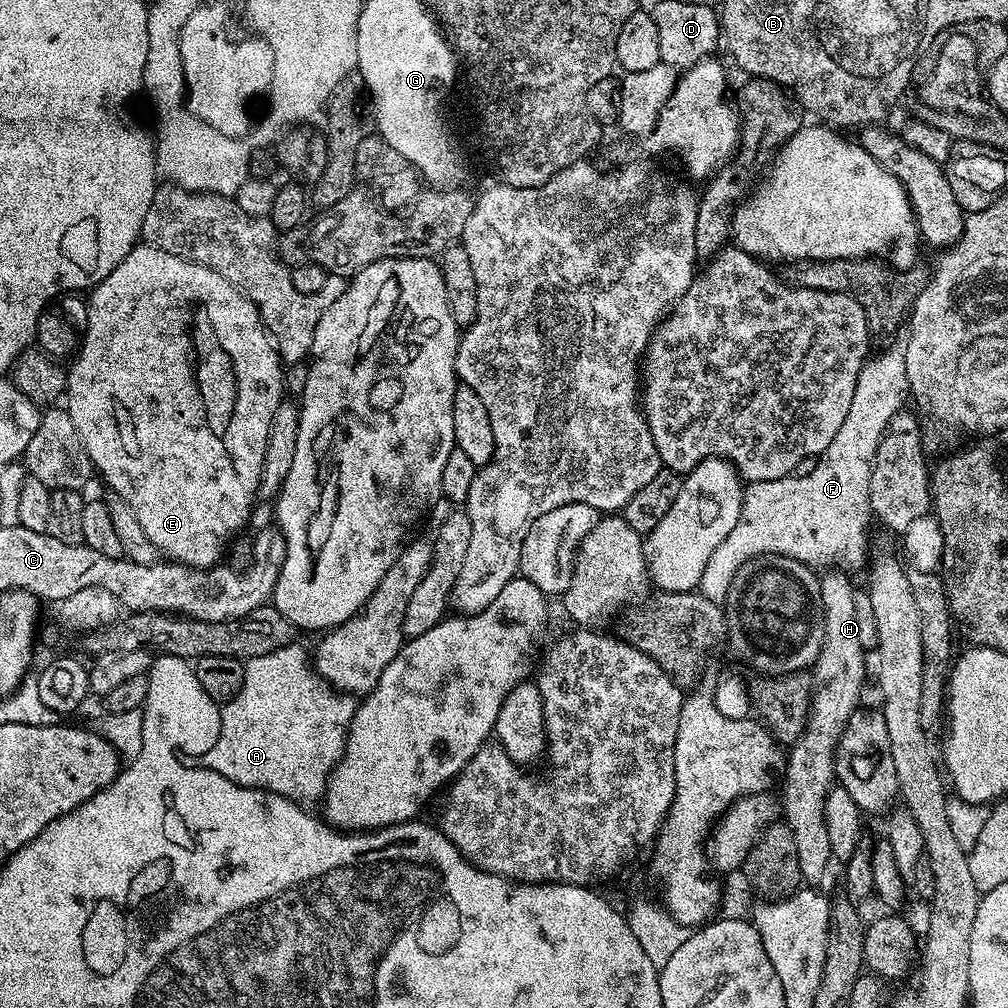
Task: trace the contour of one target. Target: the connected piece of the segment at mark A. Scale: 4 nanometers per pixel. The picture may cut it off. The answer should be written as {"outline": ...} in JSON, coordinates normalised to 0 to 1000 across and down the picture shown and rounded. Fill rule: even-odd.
{"outline":[[[291,637],[280,641],[276,645],[272,645],[268,649],[260,649],[256,653],[245,656],[242,659],[242,676],[240,677],[240,685],[237,690],[233,690],[231,694],[225,695],[218,704],[218,727],[213,736],[205,739],[206,746],[200,754],[201,761],[212,764],[216,768],[220,768],[224,772],[228,772],[228,776],[232,776],[236,780],[244,780],[245,782],[259,782],[265,786],[271,786],[277,790],[283,790],[286,794],[290,794],[293,798],[299,800],[310,800],[310,798],[320,791],[323,780],[325,779],[325,770],[333,763],[334,756],[339,752],[341,747],[341,737],[345,735],[345,722],[349,718],[349,713],[355,701],[355,694],[352,689],[342,688],[333,686],[332,683],[321,678],[316,671],[313,670],[311,660],[308,658],[308,651],[302,648],[302,643],[297,637]]]}

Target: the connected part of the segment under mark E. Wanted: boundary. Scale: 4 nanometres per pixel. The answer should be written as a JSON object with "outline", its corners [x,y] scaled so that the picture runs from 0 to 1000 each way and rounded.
{"outline":[[[140,241],[131,246],[113,268],[94,286],[85,298],[87,319],[81,326],[81,340],[74,350],[71,365],[65,369],[65,408],[81,435],[81,442],[91,456],[92,465],[103,471],[105,479],[114,491],[121,493],[133,506],[133,514],[145,526],[145,534],[168,557],[185,560],[188,563],[209,563],[219,559],[218,551],[226,540],[233,524],[238,524],[250,508],[250,491],[258,486],[260,458],[264,450],[264,438],[268,423],[278,398],[283,396],[282,369],[278,350],[261,319],[253,302],[220,272],[208,268],[202,262],[193,262],[165,248],[157,248]]]}

